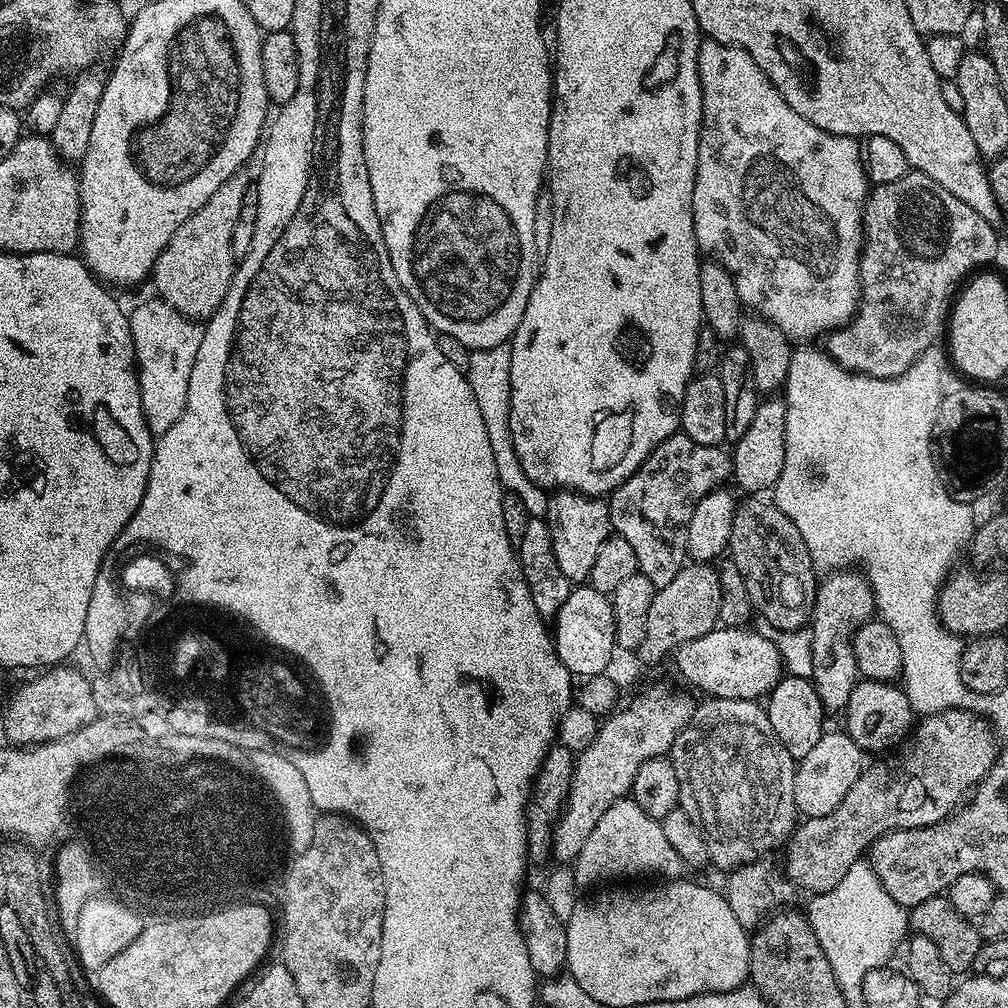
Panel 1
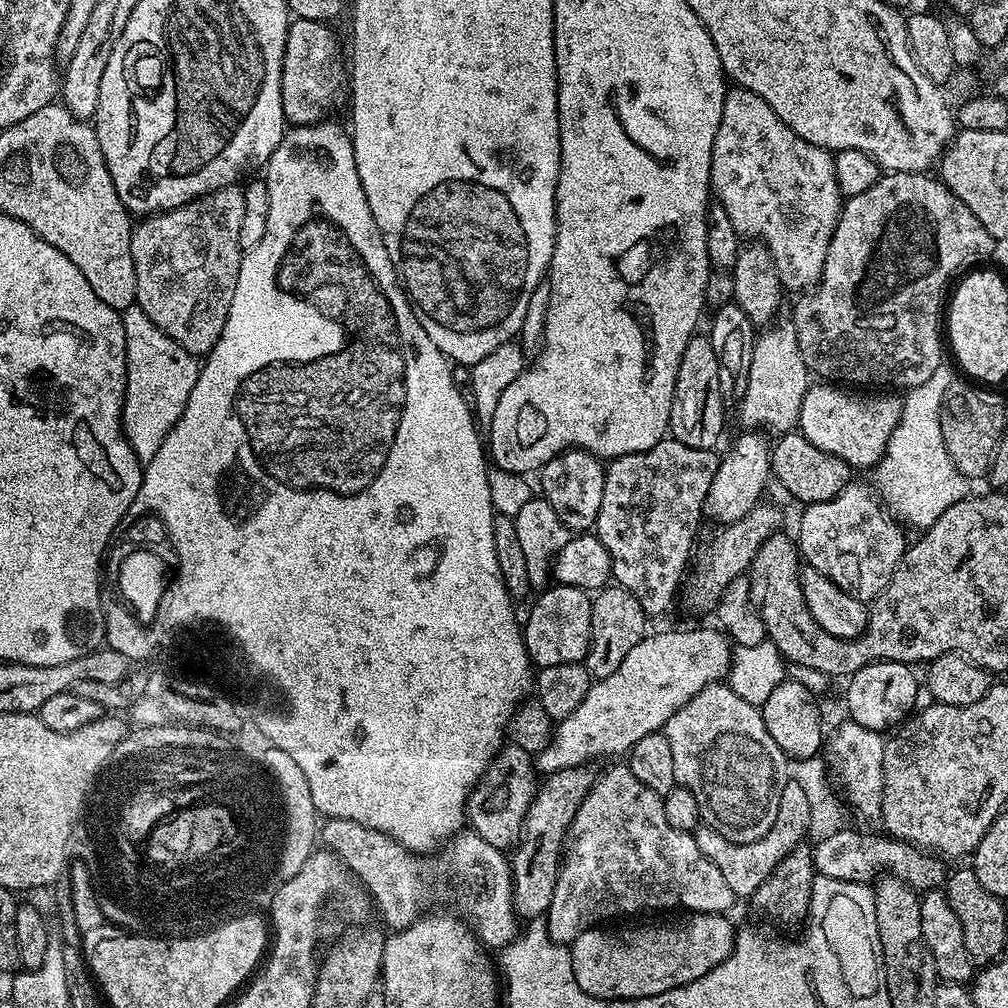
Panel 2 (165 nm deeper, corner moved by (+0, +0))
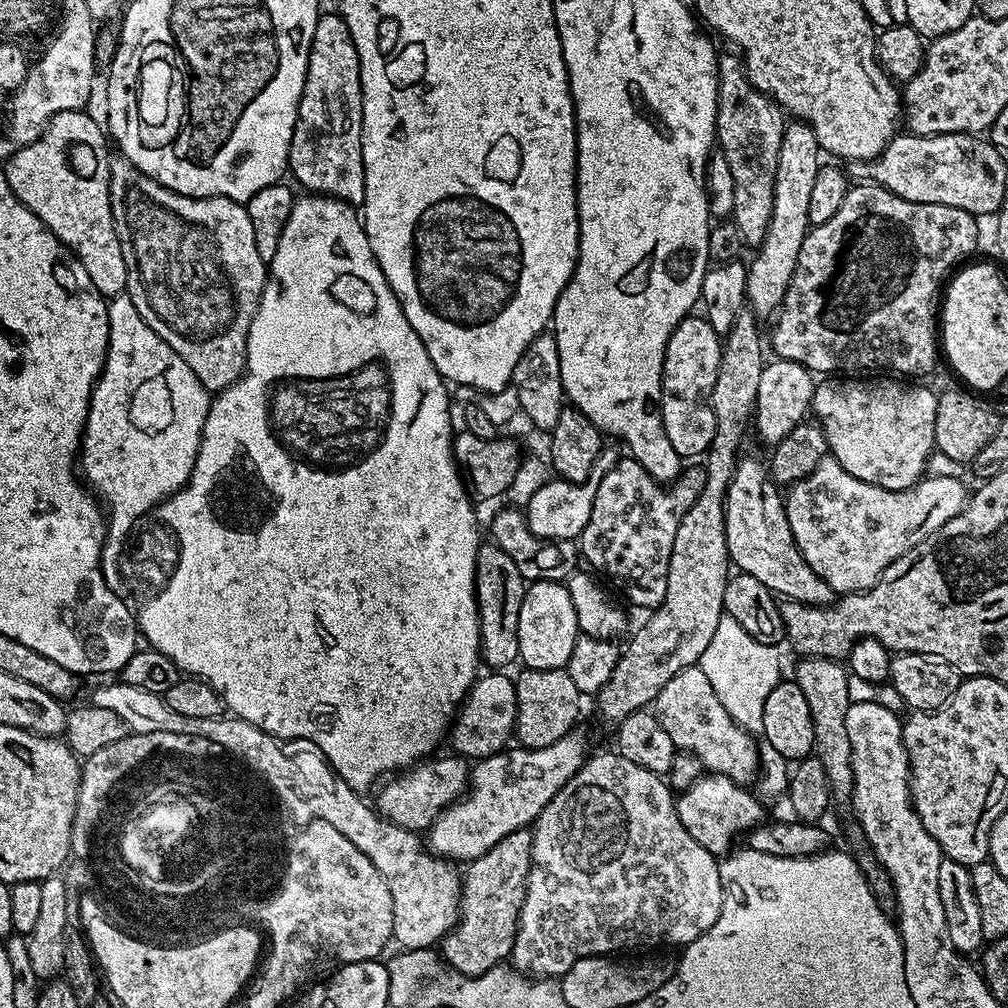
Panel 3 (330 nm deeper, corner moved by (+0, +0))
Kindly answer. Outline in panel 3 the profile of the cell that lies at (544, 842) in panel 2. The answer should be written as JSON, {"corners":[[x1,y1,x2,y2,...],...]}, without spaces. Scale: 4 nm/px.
{"corners":[[519,828,514,830,514,834,506,834,502,842,494,842,494,846,486,850,486,854,467,865,468,873,463,873,460,885,460,916,456,920,456,927,442,941,442,956,451,971,461,972,464,976,486,974,486,970,503,965,511,957,531,865,532,833,528,828]]}

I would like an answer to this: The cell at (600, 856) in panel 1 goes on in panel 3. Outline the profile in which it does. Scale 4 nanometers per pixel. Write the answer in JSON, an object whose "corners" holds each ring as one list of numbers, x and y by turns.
{"corners":[[609,750,589,755,584,765,554,794,554,798,542,810,537,818,532,833,532,865,526,882,526,898,522,902,520,911,520,925,514,938,514,946,510,957,511,967,517,972,524,973,529,978,559,978,574,966,582,958,591,956,611,957,613,954,624,954,627,948,652,948,665,940,668,944,683,946,694,942,714,922,718,922,718,914,722,910,722,898,724,887,720,881,720,865,717,857,713,856,706,846,698,846,694,838,690,838,690,830,682,826,682,818,678,818,678,810,674,793,668,787,663,775,646,770,636,763,630,762,630,758,622,758,619,752]]}

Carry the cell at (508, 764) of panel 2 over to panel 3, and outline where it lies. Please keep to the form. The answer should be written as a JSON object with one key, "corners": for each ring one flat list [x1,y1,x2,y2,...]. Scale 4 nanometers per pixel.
{"corners":[[459,754,447,755,437,755,435,758,417,762,395,778,389,779,389,784,374,799,375,810,391,824,417,834,431,828,435,820,468,791,470,783,469,761]]}

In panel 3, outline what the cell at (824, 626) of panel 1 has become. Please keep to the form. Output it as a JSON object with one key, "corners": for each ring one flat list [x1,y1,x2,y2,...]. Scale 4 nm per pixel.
{"corners":[[826,458,816,469,787,489,784,509,790,522,790,530,794,534,794,542,806,558,810,570,826,582,836,594,865,592,880,580,880,575,902,554,906,554,918,542,930,538,950,518,954,518,964,509,970,499,969,489,964,489,963,479,942,478,925,475,913,488,906,490,886,490,882,486,874,486,870,482,862,482,854,478,840,463]]}

